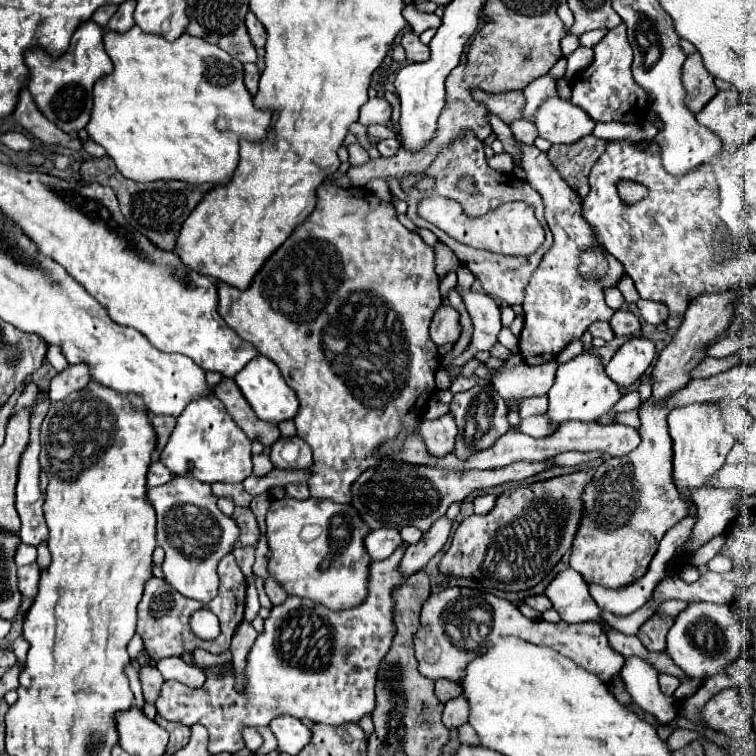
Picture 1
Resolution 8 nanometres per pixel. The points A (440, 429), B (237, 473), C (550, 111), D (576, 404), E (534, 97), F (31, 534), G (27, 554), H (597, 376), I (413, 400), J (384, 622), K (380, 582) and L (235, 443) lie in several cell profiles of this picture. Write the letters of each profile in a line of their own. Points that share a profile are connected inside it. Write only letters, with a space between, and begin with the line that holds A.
A
B L
C
D H
E
F
G
I
J K

